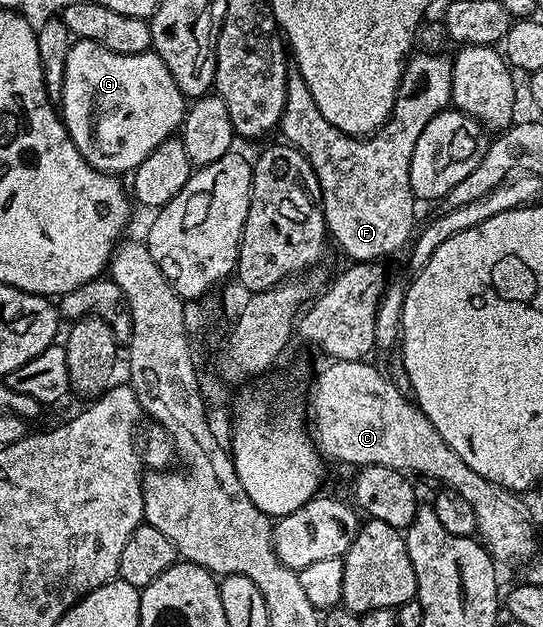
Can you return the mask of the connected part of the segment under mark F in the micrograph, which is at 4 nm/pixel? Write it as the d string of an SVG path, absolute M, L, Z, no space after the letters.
M418 53L407 60L406 69L402 73L402 82L398 88L398 94L394 100L394 106L390 112L390 118L386 120L385 125L373 135L365 137L349 137L346 133L340 132L336 127L332 127L332 123L328 123L328 119L324 119L324 115L320 115L320 107L316 107L316 99L312 99L312 95L308 91L308 87L304 83L304 79L297 75L287 76L286 79L286 102L284 103L284 111L282 112L282 120L280 122L281 140L285 144L294 146L295 149L301 151L306 156L308 163L312 167L312 171L316 171L316 179L320 183L320 191L322 192L322 214L326 220L326 231L331 242L334 241L350 256L351 262L360 261L376 261L381 262L382 257L390 257L393 253L398 253L407 248L411 244L412 238L416 233L416 224L414 225L414 205L416 206L416 198L412 187L410 186L410 168L412 167L412 151L416 151L416 143L420 139L424 127L428 127L428 123L432 123L432 119L441 113L443 109L451 104L450 96L452 95L452 69L454 67L453 60L449 56L441 57L440 54L434 53Z

